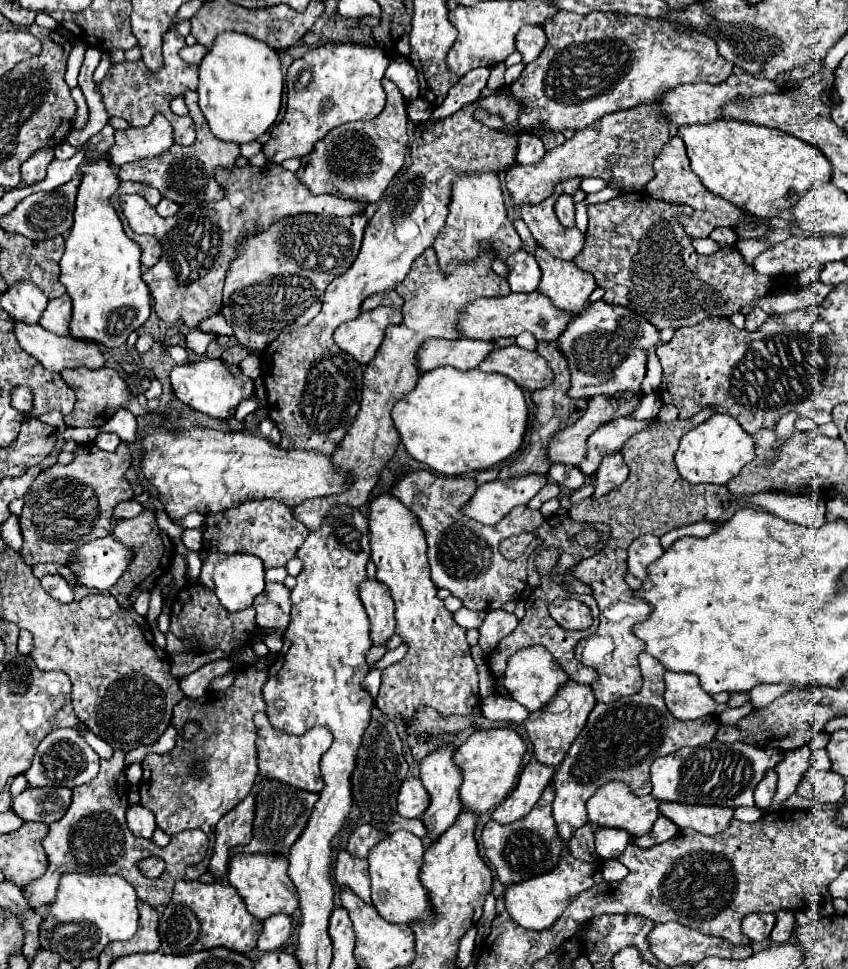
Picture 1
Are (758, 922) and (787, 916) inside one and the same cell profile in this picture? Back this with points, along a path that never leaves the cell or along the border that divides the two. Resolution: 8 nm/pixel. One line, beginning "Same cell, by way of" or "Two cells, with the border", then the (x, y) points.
Two cells, with the border (769, 942), (771, 931), (773, 930), (773, 927), (775, 927), (776, 923), (776, 912)

